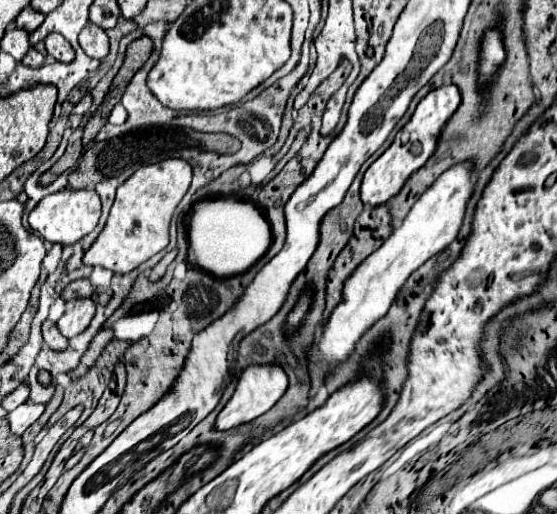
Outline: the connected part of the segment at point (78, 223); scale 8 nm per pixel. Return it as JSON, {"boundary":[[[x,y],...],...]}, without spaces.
{"boundary":[[[59,190],[55,194],[45,196],[29,214],[29,226],[47,242],[53,244],[75,244],[83,236],[87,236],[99,222],[101,216],[101,200],[95,190]]]}

